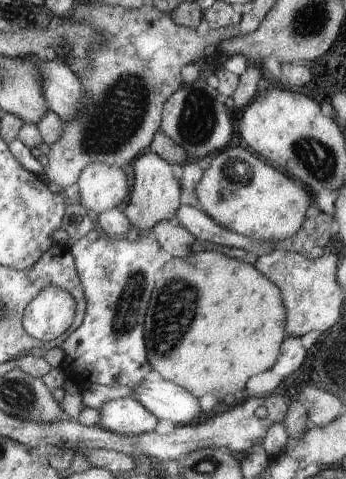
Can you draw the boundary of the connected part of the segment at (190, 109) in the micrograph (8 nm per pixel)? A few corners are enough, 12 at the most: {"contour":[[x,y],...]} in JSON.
{"contour":[[206,80],[163,104],[161,132],[195,163],[233,136]]}

